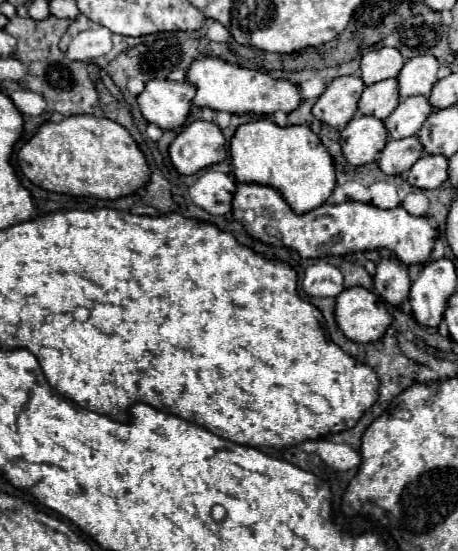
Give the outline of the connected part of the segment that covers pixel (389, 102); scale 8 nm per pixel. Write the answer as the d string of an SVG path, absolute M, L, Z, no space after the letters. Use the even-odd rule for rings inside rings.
M381 80L379 84L371 84L363 90L357 112L363 116L375 116L379 120L385 120L395 106L399 104L399 94L397 94L397 80Z

